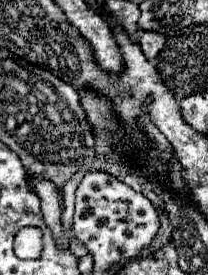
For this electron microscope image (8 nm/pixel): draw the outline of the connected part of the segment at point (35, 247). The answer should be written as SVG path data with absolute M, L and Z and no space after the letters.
M36 227L20 229L16 235L16 255L20 259L36 259L42 251L42 231Z

